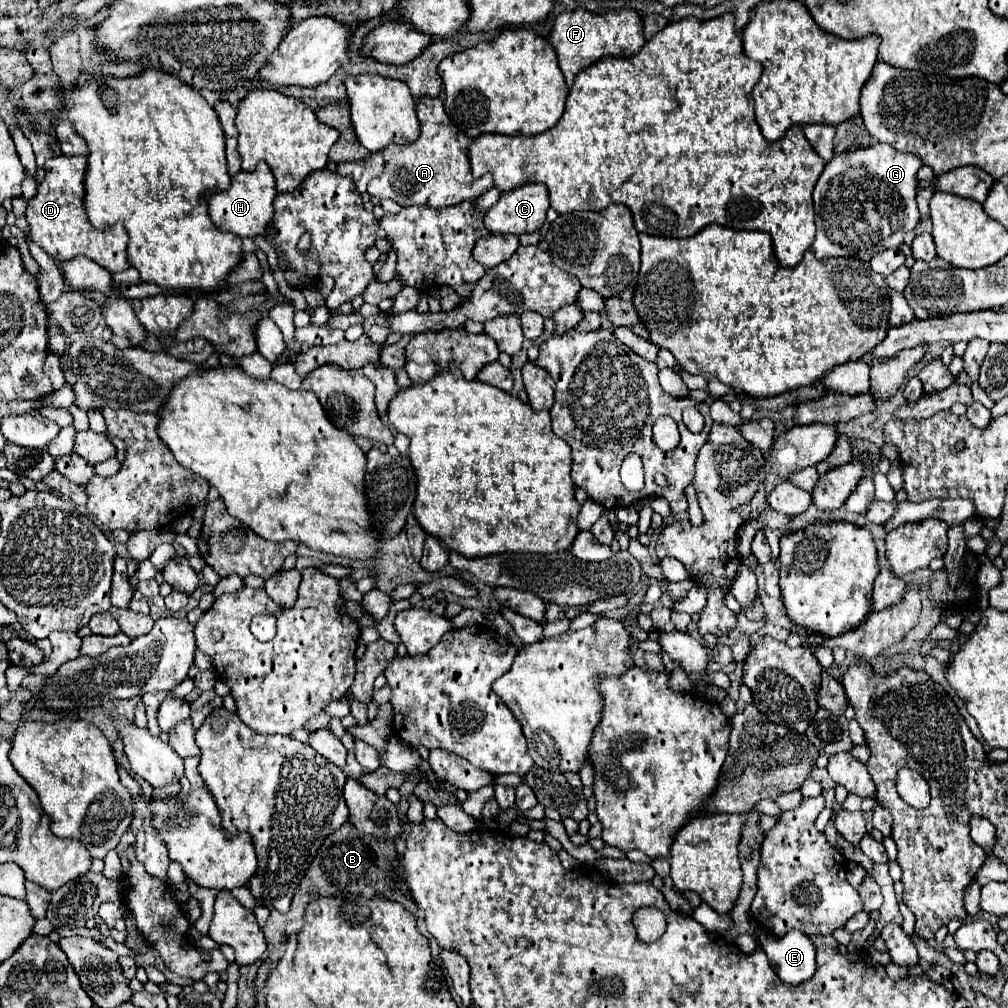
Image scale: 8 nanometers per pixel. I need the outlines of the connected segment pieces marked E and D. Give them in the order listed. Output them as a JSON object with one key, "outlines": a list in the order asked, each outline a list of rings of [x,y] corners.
{"outlines":[[[[758,931],[758,943],[786,985],[798,985],[816,973],[816,947],[804,933],[790,931],[778,939],[766,931]]],[[[54,155],[44,163],[46,177],[38,185],[36,195],[28,201],[26,207],[26,221],[28,233],[26,241],[36,243],[42,247],[52,259],[68,261],[72,257],[84,255],[98,265],[102,265],[110,273],[124,271],[128,267],[126,247],[128,247],[128,233],[122,225],[106,227],[104,231],[94,229],[84,211],[84,171],[86,171],[86,157],[84,155]]]]}

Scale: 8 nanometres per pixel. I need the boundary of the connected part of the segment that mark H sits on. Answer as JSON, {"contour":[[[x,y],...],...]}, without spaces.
{"contour":[[[260,161],[258,167],[252,173],[238,171],[232,175],[232,183],[226,191],[218,191],[208,197],[208,211],[214,221],[214,225],[220,231],[230,231],[240,237],[254,237],[254,235],[264,235],[266,225],[272,219],[272,201],[276,197],[276,183],[272,177],[270,167]]]}

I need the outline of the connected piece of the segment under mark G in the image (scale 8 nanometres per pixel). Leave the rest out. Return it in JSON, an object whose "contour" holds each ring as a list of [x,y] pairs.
{"contour":[[[876,143],[868,149],[834,155],[814,187],[814,255],[818,259],[858,257],[870,261],[874,253],[898,249],[904,243],[906,233],[920,223],[916,207],[916,173],[922,165],[922,159],[914,153],[900,153],[888,143]]]}

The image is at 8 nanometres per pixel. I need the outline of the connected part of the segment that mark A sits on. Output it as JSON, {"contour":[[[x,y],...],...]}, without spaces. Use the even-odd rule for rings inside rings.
{"contour":[[[440,97],[418,99],[416,113],[420,117],[420,137],[412,143],[398,145],[390,143],[384,147],[384,173],[370,181],[368,193],[378,199],[392,199],[402,207],[410,205],[430,205],[436,209],[458,205],[466,199],[480,197],[494,187],[492,175],[486,174],[478,179],[472,177],[468,147],[470,137],[460,133],[444,111]]]}

